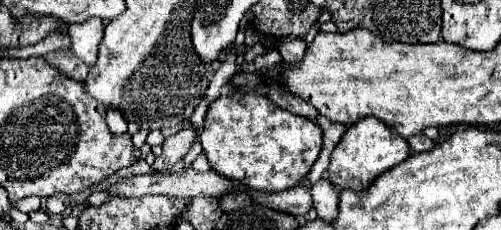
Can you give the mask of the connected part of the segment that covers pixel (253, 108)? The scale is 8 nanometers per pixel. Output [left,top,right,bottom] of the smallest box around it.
[199,91,321,193]

